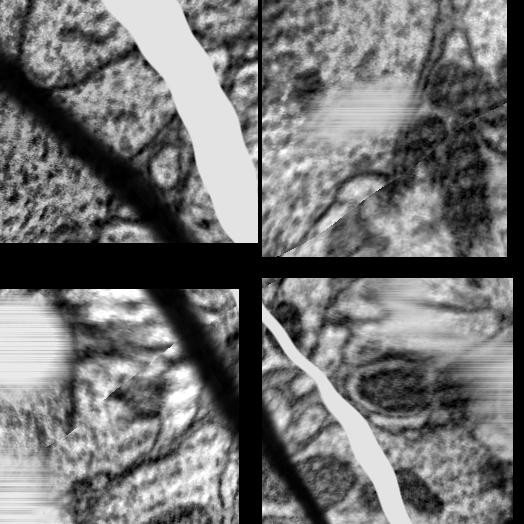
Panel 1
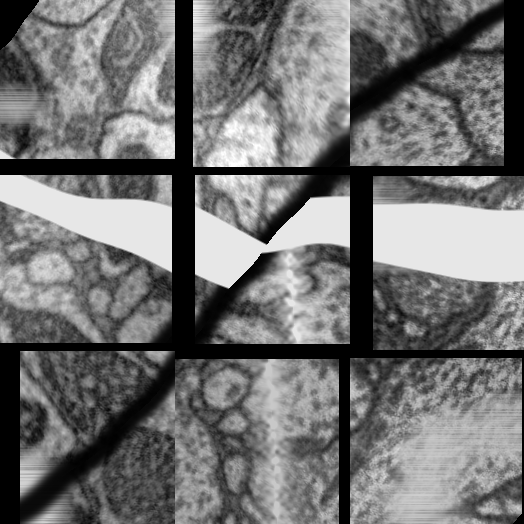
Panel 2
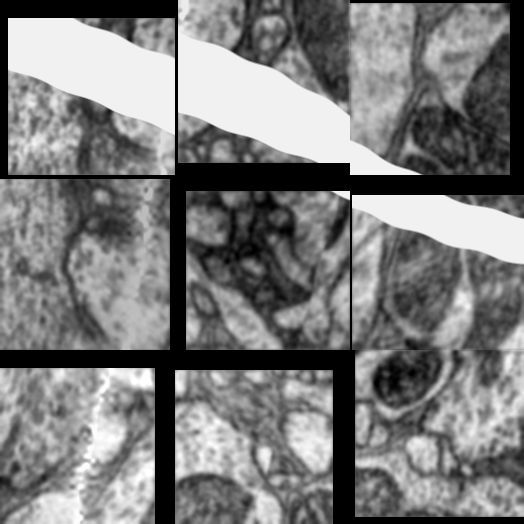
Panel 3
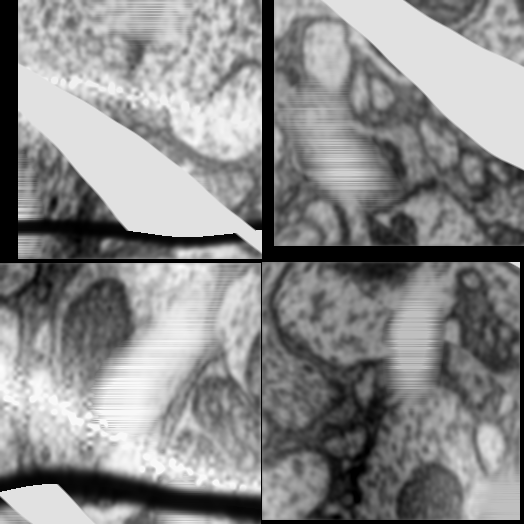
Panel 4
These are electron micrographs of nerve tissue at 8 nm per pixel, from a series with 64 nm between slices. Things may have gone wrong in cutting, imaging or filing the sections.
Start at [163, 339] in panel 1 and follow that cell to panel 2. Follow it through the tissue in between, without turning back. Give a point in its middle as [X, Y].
[290, 381]

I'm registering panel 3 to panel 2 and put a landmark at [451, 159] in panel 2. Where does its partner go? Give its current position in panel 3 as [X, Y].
[139, 33]

